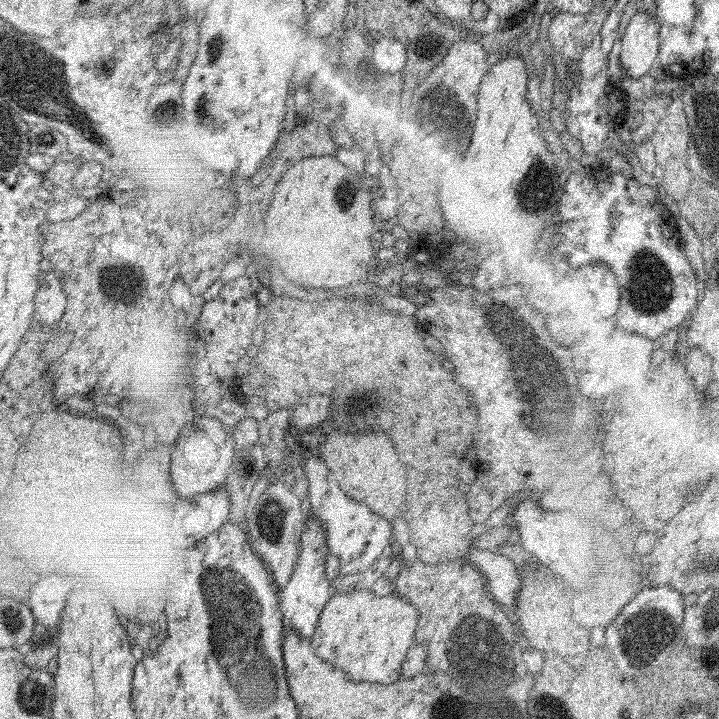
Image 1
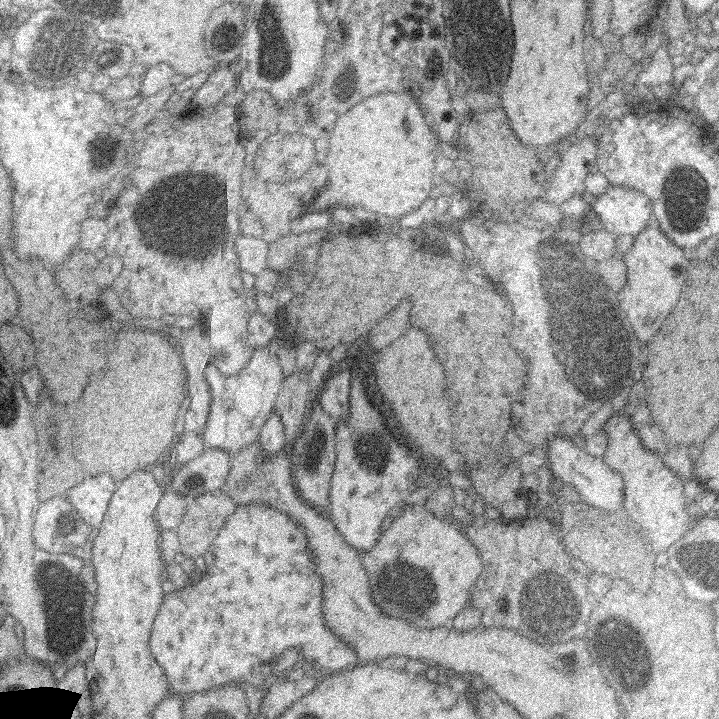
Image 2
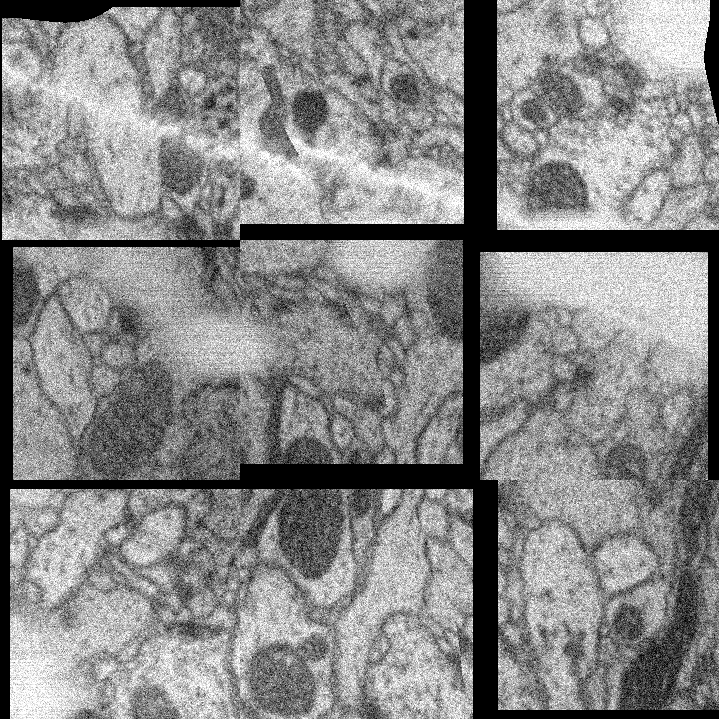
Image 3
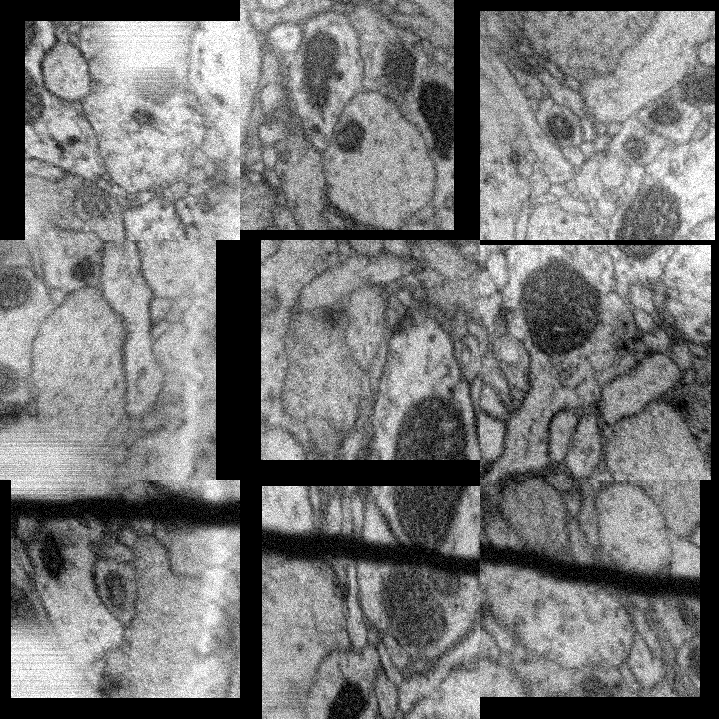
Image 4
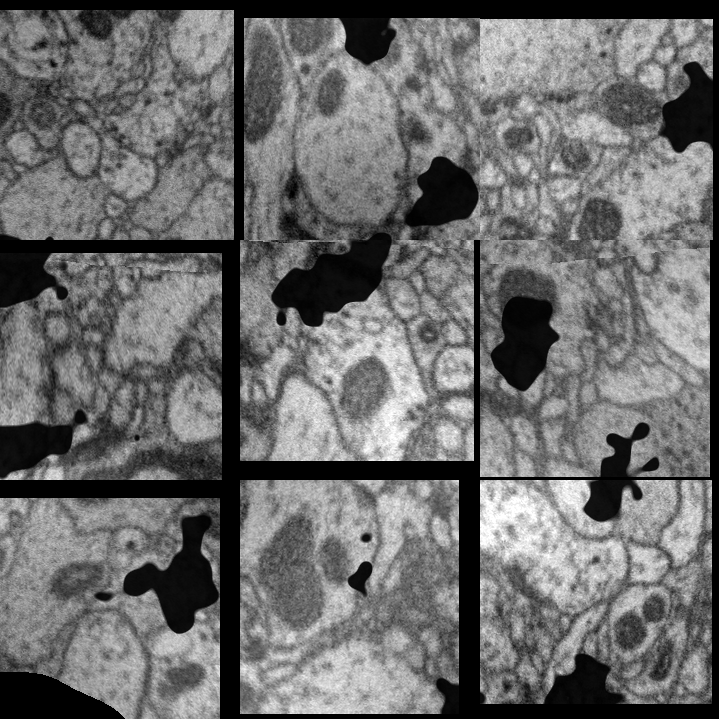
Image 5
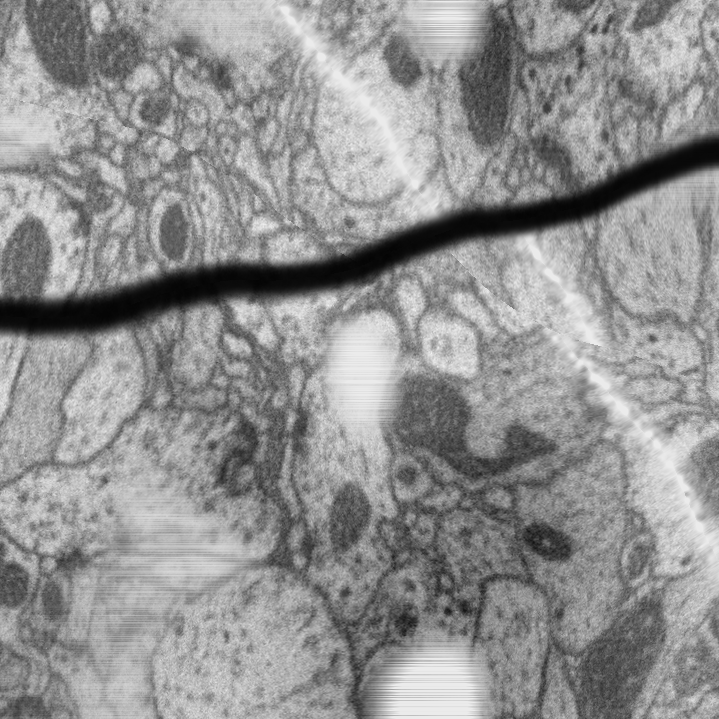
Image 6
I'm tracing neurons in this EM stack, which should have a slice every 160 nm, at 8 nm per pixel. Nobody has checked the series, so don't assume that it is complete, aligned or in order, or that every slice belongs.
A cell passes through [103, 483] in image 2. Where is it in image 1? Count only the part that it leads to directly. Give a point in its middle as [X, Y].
[46, 602]

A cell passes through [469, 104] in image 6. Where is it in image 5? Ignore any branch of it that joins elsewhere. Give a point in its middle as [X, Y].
[270, 105]

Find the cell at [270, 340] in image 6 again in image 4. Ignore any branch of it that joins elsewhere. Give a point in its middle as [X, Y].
[491, 433]

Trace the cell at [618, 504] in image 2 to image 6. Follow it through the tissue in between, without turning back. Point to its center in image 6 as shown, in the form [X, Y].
[450, 347]

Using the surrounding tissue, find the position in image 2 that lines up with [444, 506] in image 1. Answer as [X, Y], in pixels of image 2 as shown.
[490, 462]

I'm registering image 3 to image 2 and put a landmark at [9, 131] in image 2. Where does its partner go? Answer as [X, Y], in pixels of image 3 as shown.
[647, 180]

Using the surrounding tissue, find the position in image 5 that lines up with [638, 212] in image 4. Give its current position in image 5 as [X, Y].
[589, 232]

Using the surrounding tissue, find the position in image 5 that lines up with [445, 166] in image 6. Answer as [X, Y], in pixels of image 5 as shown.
[291, 137]

